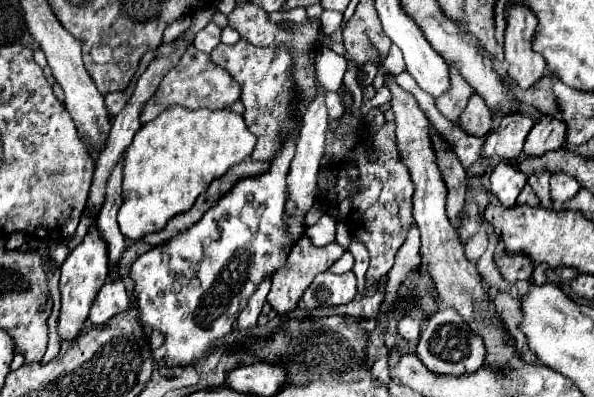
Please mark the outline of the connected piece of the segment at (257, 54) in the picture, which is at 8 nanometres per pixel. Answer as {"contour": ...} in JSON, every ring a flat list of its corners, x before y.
{"contour":[[238,40,234,46,218,44,212,54,212,62,226,68,230,76,240,84,240,100,246,108,244,120,250,128,250,132,258,138,256,148,252,152,252,160,258,162,268,162,280,150,284,148,286,142,292,140,294,132,300,126,300,96,294,88,294,78,292,78,292,56,290,50,282,46,278,48,258,48,248,44,246,40]]}

